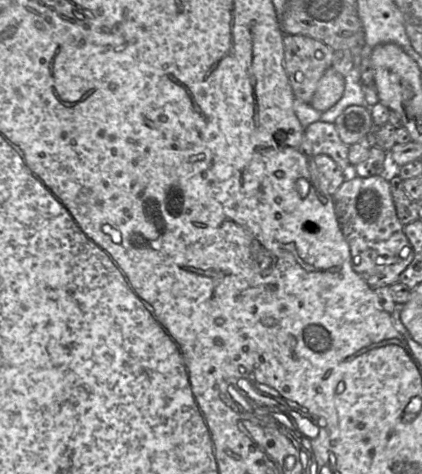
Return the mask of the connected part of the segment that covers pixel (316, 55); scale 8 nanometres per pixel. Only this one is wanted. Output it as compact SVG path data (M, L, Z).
M284 35L284 68L296 99L310 103L325 71L332 67L334 50L303 35Z

